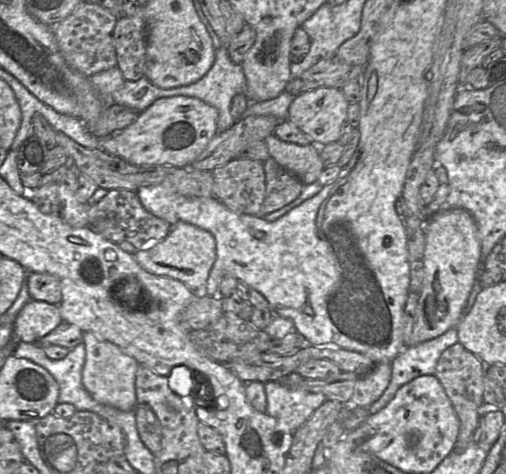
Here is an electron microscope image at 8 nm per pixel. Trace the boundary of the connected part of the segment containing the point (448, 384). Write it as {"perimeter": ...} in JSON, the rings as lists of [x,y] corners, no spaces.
{"perimeter":[[[459,342],[444,350],[436,365],[434,376],[442,384],[460,422],[460,431],[456,443],[457,449],[463,449],[472,441],[475,441],[475,432],[486,408],[483,398],[484,365],[476,355],[468,351]]]}

